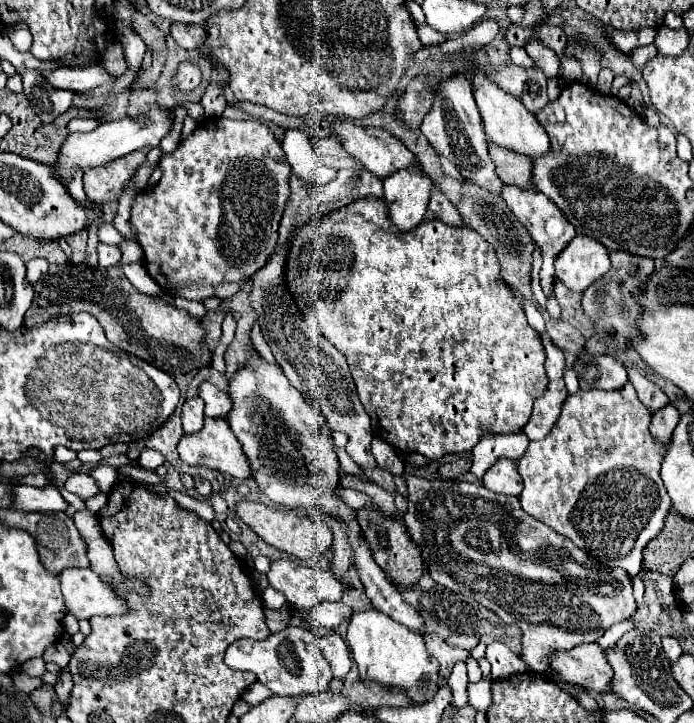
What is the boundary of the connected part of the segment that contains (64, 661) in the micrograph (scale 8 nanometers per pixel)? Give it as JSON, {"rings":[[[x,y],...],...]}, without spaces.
{"rings":[[[56,642],[51,645],[43,654],[42,658],[47,662],[54,662],[60,668],[67,669],[71,659],[71,653],[61,642]]]}

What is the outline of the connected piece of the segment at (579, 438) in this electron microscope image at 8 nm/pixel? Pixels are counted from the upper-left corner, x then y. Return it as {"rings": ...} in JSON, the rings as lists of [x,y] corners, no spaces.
{"rings":[[[631,382],[609,392],[579,390],[567,398],[547,438],[529,442],[523,458],[517,460],[517,470],[525,484],[519,496],[523,510],[569,538],[597,562],[609,568],[623,568],[629,576],[639,574],[643,550],[663,530],[663,522],[671,508],[671,500],[659,476],[667,446],[651,436],[649,424],[651,412],[641,404]]]}

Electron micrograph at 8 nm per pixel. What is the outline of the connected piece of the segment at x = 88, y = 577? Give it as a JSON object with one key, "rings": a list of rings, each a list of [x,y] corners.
{"rings":[[[67,568],[59,574],[59,580],[67,610],[73,616],[89,620],[95,614],[123,614],[123,600],[107,584],[103,584],[93,570]]]}

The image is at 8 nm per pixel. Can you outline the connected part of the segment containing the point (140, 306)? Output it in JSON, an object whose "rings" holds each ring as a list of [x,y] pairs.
{"rings":[[[73,262],[63,266],[51,264],[45,278],[35,284],[35,300],[27,310],[25,324],[41,326],[53,316],[69,316],[79,312],[95,316],[105,328],[109,342],[113,342],[117,348],[153,364],[171,376],[187,374],[193,368],[211,364],[211,354],[203,342],[205,332],[201,324],[185,310],[177,310],[171,304],[167,308],[165,300],[153,300],[139,294],[125,278],[121,266],[99,268]]]}

